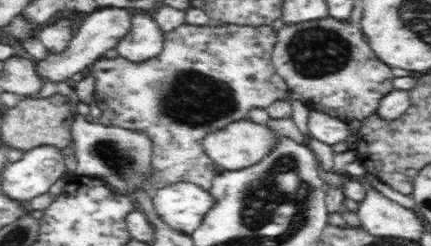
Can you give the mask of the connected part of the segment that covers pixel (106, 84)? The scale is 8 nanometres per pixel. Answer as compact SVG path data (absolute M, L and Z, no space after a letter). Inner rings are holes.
M184 22L168 32L162 51L150 59L134 62L120 54L112 58L100 57L90 66L90 73L96 82L93 99L101 112L99 117L91 120L149 136L153 147L149 161L149 167L152 167L152 173L148 175L149 189L157 190L174 182L192 182L207 190L220 168L204 150L204 138L213 131L248 117L248 111L253 107L265 108L277 99L288 98L289 88L271 60L276 33L270 24L241 27Z

